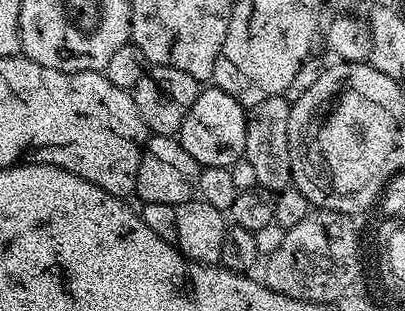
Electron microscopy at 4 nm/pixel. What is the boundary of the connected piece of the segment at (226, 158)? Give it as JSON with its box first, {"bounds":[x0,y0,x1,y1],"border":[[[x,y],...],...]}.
{"bounds":[179,85,246,168],"border":[[[209,85],[195,97],[195,105],[183,117],[179,138],[183,149],[195,157],[198,168],[232,167],[245,153],[246,108],[235,97],[223,93],[223,89]]]}

